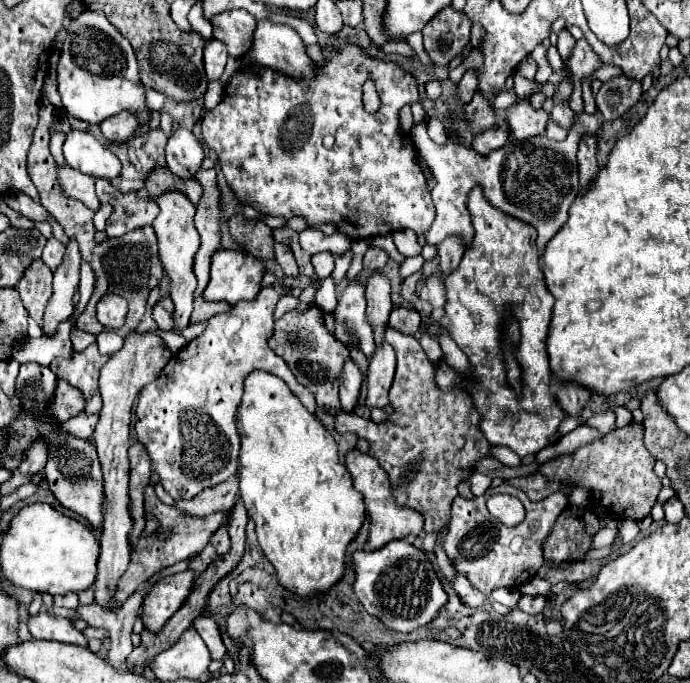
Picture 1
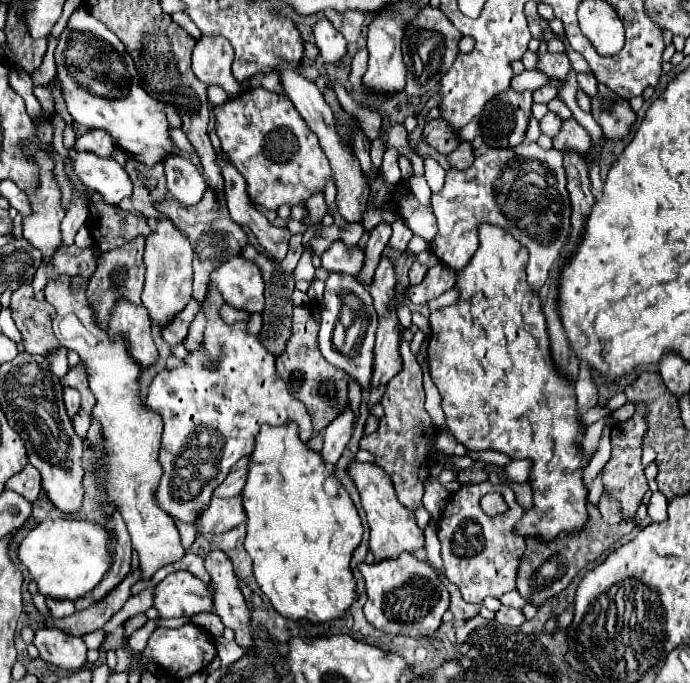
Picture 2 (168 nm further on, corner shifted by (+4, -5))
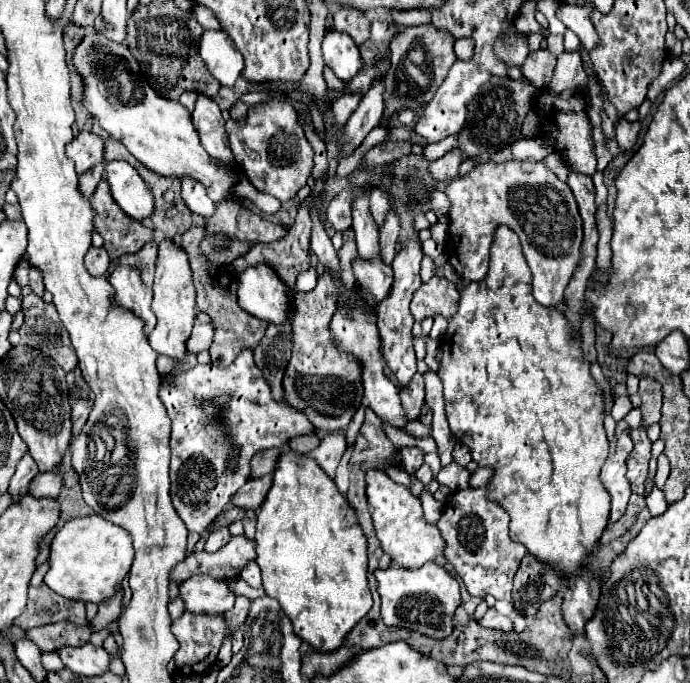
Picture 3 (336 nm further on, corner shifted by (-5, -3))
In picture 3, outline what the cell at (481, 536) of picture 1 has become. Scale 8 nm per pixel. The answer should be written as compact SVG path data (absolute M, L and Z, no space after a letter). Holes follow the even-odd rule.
M485 488L455 490L445 502L437 526L447 542L445 558L465 582L467 592L479 598L491 594L495 600L509 600L513 574L527 550L509 538L509 514L485 498Z

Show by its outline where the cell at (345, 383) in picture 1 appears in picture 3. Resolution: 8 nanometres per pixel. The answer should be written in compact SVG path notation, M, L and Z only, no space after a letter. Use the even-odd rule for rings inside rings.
M333 432L333 434L327 434L321 440L321 444L315 450L311 450L309 454L305 454L305 456L313 458L321 466L321 470L325 470L325 474L329 478L333 478L335 468L337 468L341 456L345 454L345 448L347 448L345 446L345 434L343 432Z

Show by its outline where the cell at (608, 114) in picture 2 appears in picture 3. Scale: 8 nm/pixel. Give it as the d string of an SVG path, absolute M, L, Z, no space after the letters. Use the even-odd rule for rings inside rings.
M625 118L619 120L619 124L615 126L617 132L617 144L621 152L627 152L635 146L637 142L637 134L639 134L639 122L627 122Z

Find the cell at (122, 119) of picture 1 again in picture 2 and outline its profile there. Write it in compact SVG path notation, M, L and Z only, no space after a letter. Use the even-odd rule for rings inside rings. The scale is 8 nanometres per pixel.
M88 130L82 138L76 140L74 148L80 150L88 150L88 152L96 152L98 156L110 156L114 150L114 140L108 132L104 130Z

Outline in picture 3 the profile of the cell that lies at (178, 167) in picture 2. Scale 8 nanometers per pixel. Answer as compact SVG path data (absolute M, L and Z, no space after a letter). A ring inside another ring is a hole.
M183 178L181 180L183 184L183 200L187 204L187 208L193 212L193 214L199 214L203 218L211 218L213 212L215 212L215 204L209 202L209 196L205 194L205 188L197 182L193 182L191 178Z

